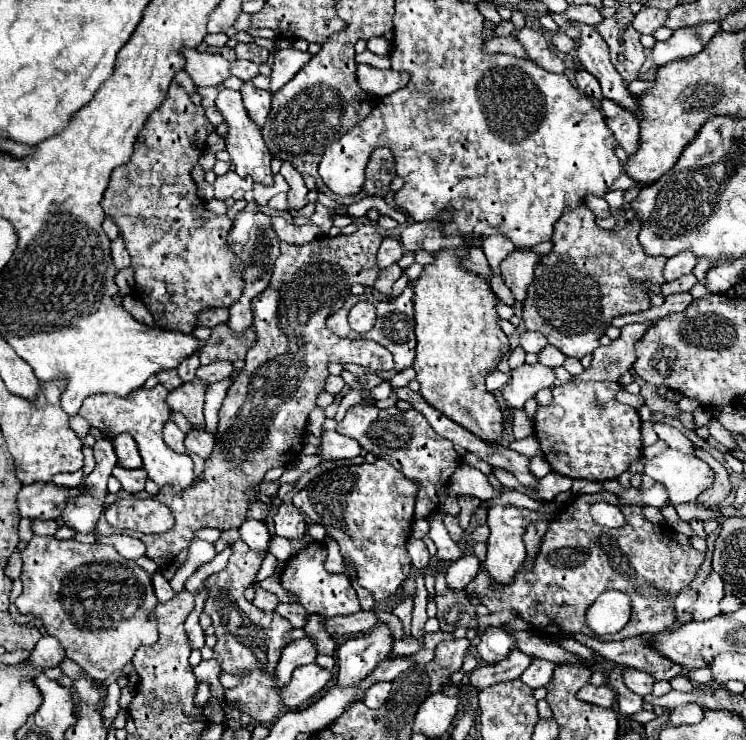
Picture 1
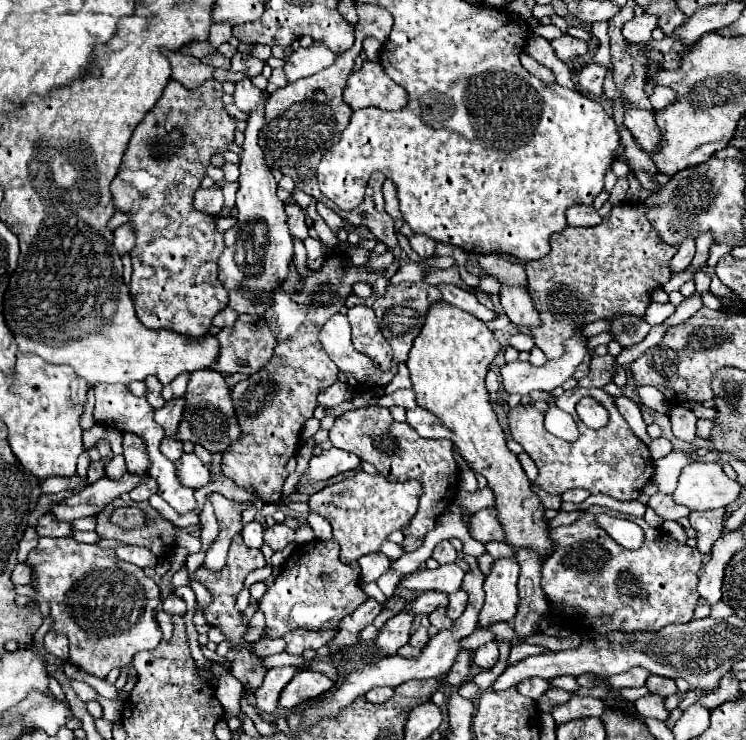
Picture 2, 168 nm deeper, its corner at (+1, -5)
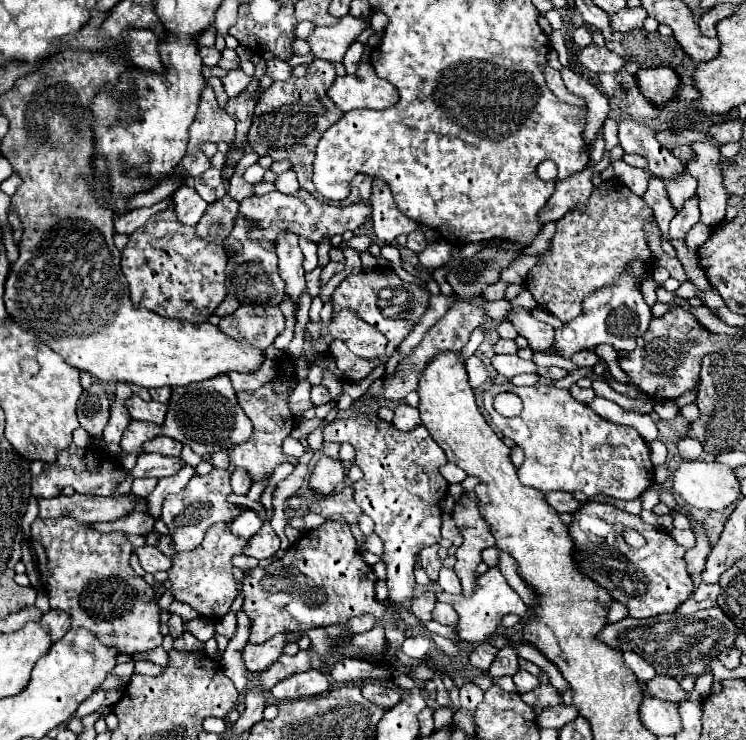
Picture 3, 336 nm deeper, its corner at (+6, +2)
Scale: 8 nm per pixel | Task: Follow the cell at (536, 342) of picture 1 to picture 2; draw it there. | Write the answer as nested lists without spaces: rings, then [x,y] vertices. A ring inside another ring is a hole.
[[[516,333],[510,337],[510,345],[518,351],[532,351],[536,345],[534,345],[534,339],[530,335],[524,335],[524,333]]]

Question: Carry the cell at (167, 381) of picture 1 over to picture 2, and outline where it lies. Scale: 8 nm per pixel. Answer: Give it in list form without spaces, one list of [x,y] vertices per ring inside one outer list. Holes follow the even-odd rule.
[[[148,377],[148,379],[146,379],[146,387],[148,387],[146,397],[148,397],[150,405],[152,405],[154,409],[160,409],[160,407],[166,403],[166,401],[162,399],[162,383],[158,383],[156,377]]]

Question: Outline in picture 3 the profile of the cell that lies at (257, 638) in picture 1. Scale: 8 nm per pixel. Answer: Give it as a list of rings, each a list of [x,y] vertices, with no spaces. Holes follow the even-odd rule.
[[[223,522],[213,524],[201,546],[189,552],[179,552],[173,558],[173,568],[169,570],[169,578],[167,578],[171,582],[173,598],[179,602],[187,602],[201,616],[209,616],[209,612],[211,614],[229,612],[233,604],[233,596],[237,596],[237,584],[233,578],[231,558],[235,554],[241,554],[245,544],[247,544],[245,540],[231,534],[229,524],[223,524]]]

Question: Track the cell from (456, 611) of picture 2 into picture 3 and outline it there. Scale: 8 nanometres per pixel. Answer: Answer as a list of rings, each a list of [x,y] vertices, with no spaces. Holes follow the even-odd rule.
[[[437,602],[433,612],[431,612],[431,620],[439,622],[439,624],[445,624],[445,626],[453,626],[457,622],[457,612],[453,608],[449,608],[449,604]]]

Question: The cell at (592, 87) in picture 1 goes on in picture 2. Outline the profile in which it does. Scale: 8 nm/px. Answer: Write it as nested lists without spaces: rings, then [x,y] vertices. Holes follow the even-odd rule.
[[[590,63],[580,71],[578,83],[580,83],[580,91],[588,97],[600,97],[602,95],[602,83],[606,77],[606,67]]]

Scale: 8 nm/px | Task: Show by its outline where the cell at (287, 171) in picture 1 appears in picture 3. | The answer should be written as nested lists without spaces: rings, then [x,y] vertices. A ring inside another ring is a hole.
[[[281,236],[277,242],[279,256],[279,276],[285,282],[285,294],[293,300],[295,310],[299,308],[299,296],[305,292],[305,272],[303,272],[303,254],[297,244],[297,236]]]

